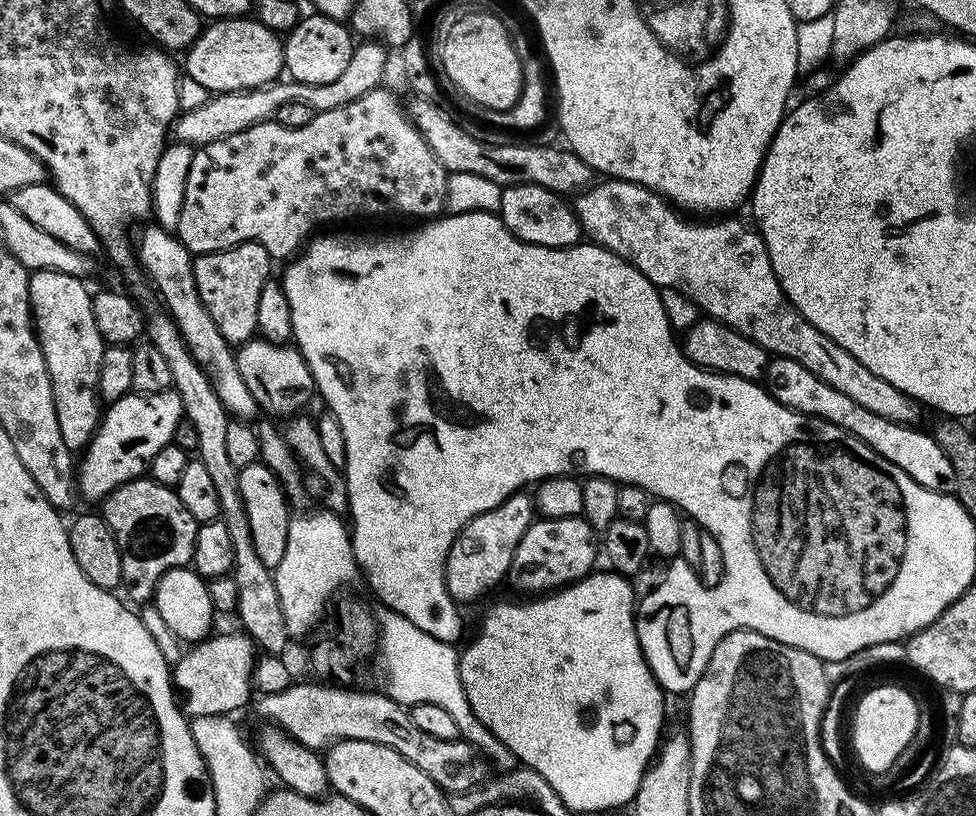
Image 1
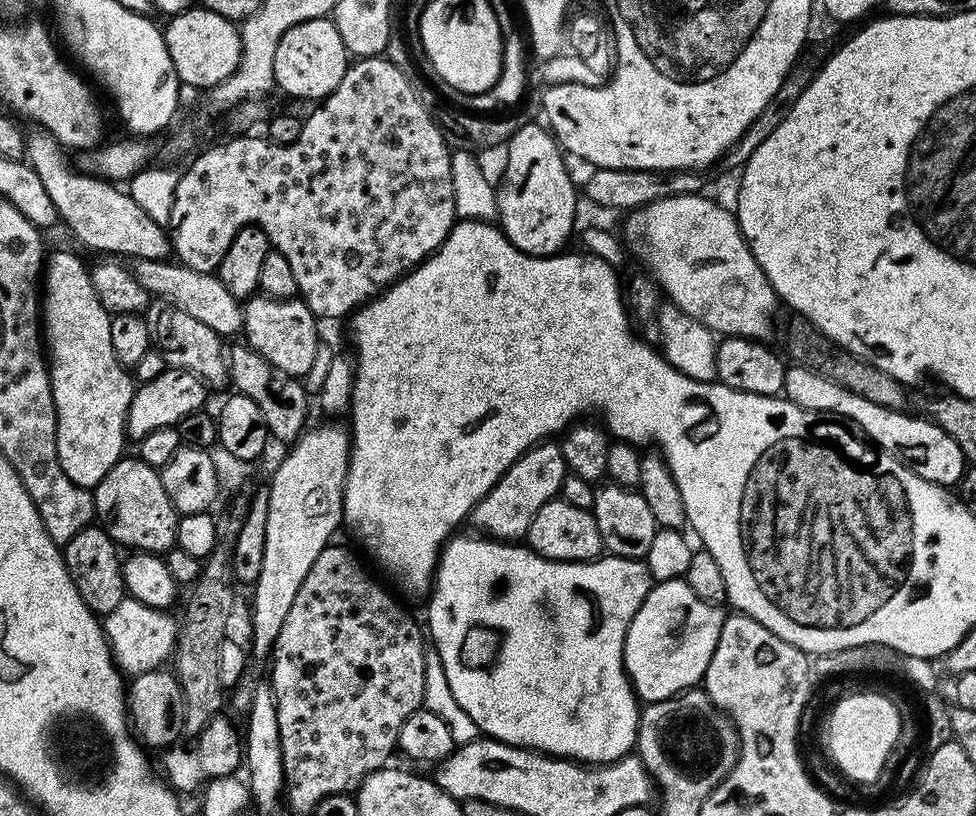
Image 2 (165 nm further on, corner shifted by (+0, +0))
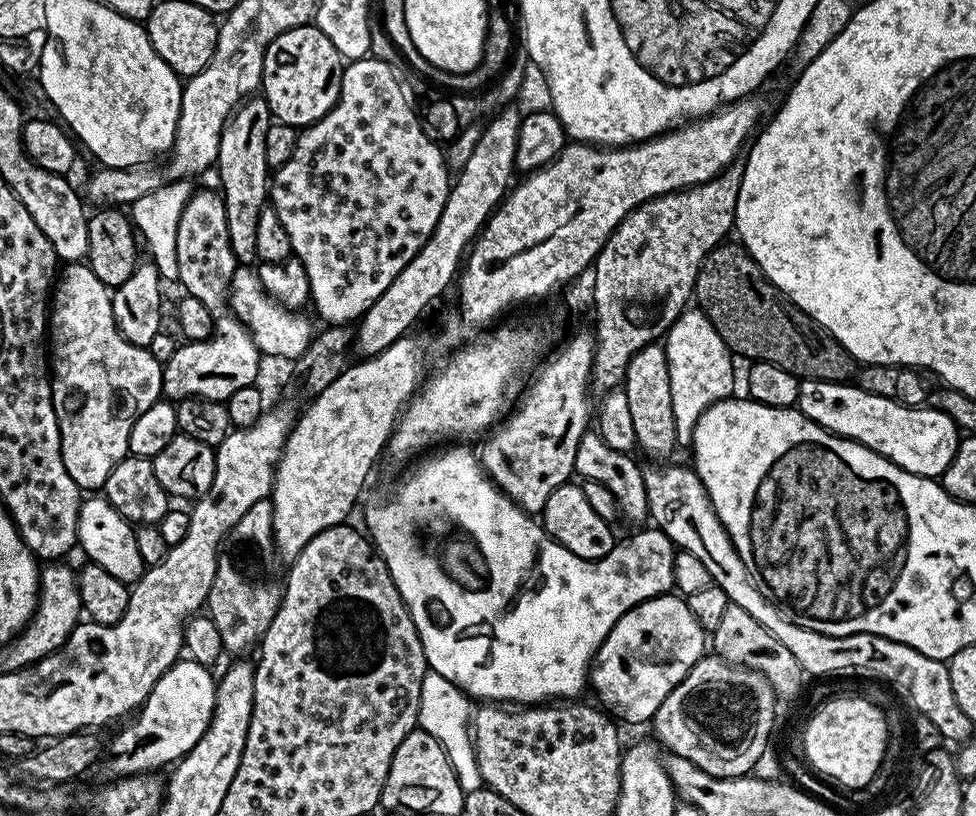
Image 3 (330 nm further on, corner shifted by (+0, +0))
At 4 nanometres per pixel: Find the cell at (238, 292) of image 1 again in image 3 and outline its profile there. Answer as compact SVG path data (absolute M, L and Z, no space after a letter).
M249 98L232 113L228 125L220 135L218 158L214 165L224 183L222 195L226 210L228 249L234 254L237 265L252 266L257 263L258 214L270 200L270 169L266 160L266 132L273 119L272 111L262 98Z

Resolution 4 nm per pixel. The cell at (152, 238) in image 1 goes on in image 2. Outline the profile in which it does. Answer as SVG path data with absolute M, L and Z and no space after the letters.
M43 130L29 131L26 136L26 160L32 165L33 170L38 174L38 178L42 178L42 186L46 186L46 194L50 194L50 202L54 202L56 207L56 215L64 224L85 244L88 248L100 252L96 254L115 254L120 258L150 258L151 260L169 259L172 252L172 242L169 233L166 231L165 225L154 222L154 218L150 218L150 214L146 214L146 210L142 210L142 206L138 206L138 202L134 202L134 198L128 195L127 191L120 192L115 183L109 182L103 178L81 174L75 167L70 166L64 161L65 153L62 146L56 139Z

